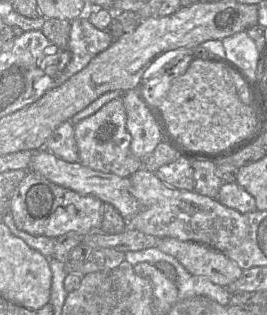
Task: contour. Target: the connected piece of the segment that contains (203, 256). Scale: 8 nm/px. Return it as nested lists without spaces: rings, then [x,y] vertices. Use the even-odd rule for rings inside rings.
[[[166,237],[160,238],[157,248],[173,256],[190,274],[205,277],[224,288],[243,272],[223,253],[205,244]]]

